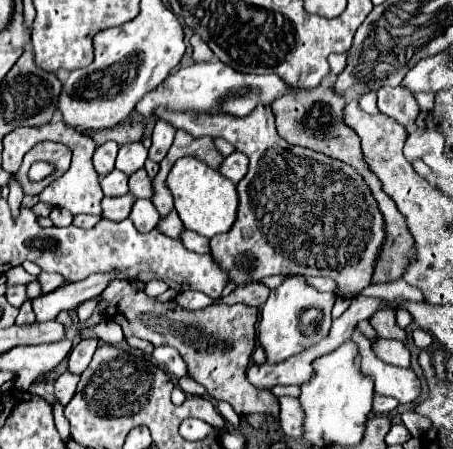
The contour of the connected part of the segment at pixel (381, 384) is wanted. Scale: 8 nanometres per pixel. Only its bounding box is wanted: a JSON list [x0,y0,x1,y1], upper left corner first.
[351,328,422,405]

